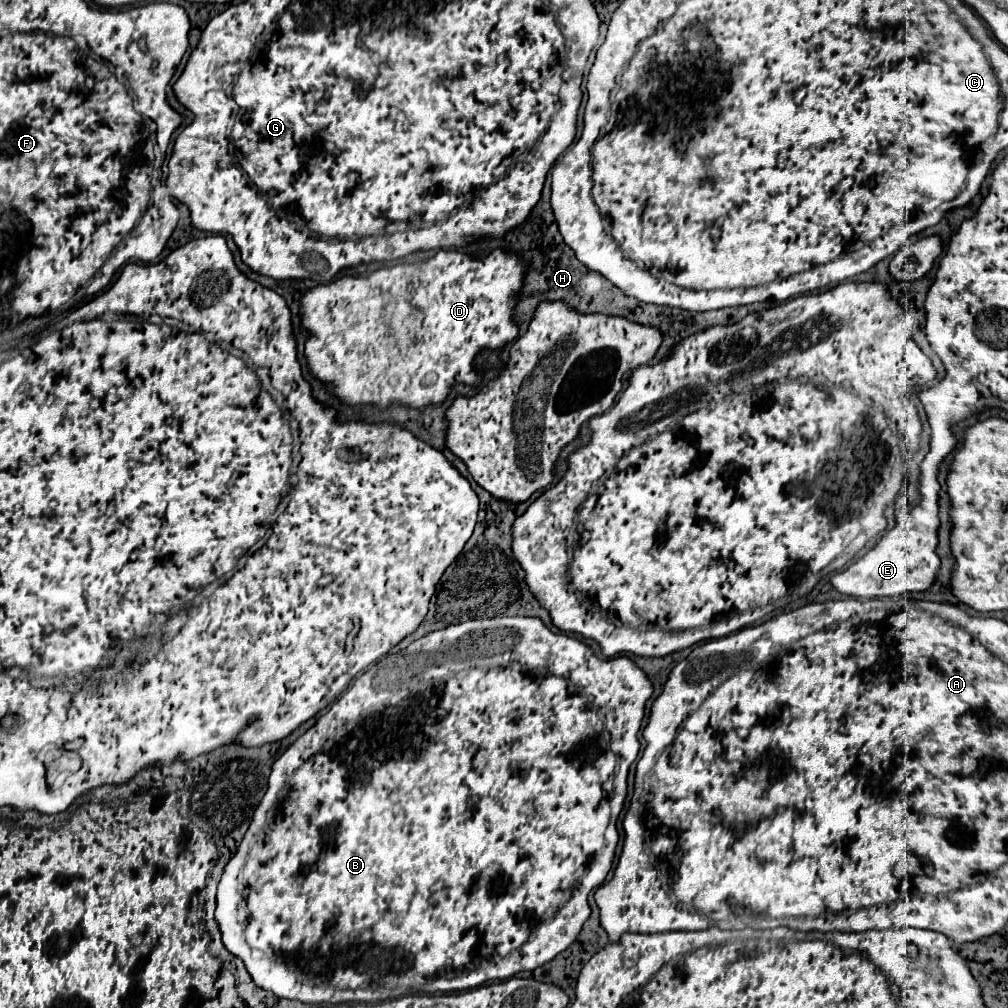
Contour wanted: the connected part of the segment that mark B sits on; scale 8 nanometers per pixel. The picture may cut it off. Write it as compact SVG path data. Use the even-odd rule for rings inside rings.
M517 616L517 618L501 618L501 620L467 620L467 622L461 622L461 624L453 624L453 626L449 626L449 628L443 628L443 630L437 630L437 632L431 632L431 634L427 634L427 636L423 636L423 638L419 638L419 640L415 640L415 642L411 642L411 644L409 644L409 646L407 646L407 648L403 648L403 650L399 650L399 652L397 652L397 654L387 654L387 656L385 656L385 658L381 658L381 660L379 660L379 662L377 662L377 664L373 664L373 666L371 666L371 668L369 668L369 670L367 670L367 672L363 672L363 674L361 674L361 676L359 676L359 678L357 678L357 680L355 680L355 682L353 682L353 684L351 684L351 686L349 686L349 690L347 690L347 692L343 692L343 694L341 694L341 696L339 696L339 698L337 698L337 702L335 702L335 704L333 704L333 706L331 706L331 708L329 708L329 710L327 710L327 712L325 712L325 714L321 714L321 716L319 716L319 718L317 718L317 722L315 722L315 724L313 724L313 726L311 726L311 728L309 728L309 730L307 730L307 732L305 732L305 734L303 734L303 736L299 736L299 738L297 738L297 740L295 740L295 742L293 742L293 744L291 744L291 746L289 746L289 748L287 748L287 750L285 750L285 752L283 752L283 754L281 754L281 756L279 756L279 758L277 758L277 762L275 762L275 764L273 764L273 768L271 768L271 776L269 776L269 786L267 786L267 792L265 792L265 796L263 796L263 800L261 800L261 804L259 804L259 806L257 806L257 808L255 808L255 814L253 814L253 820L251 820L251 824L249 824L249 828L247 828L247 832L245 832L245 836L243 836L243 842L241 842L241 844L239 844L239 848L237 848L237 852L235 852L235 854L233 854L233 858L231 858L231 860L229 860L229 862L227 862L227 866L225 866L225 870L223 870L223 876L221 876L221 880L219 880L219 886L217 886L217 908L215 908L215 922L217 922L217 928L219 928L219 932L221 932L221 940L223 940L223 944L225 944L225 948L227 948L227 950L229 950L229 952L231 952L231 954L235 954L235 956L237 956L237 958L241 958L241 960L243 960L243 964L245 964L245 966L247 966L247 970L249 970L249 974L251 974L251 976L253 976L253 982L255 982L255 984L257 984L257 986L259 986L259 988L263 988L263 990L267 990L267 992L273 992L273 994L275 994L275 996L279 996L279 998L287 998L287 1000L297 1000L297 1002L305 1002L305 1004L341 1004L341 1002L347 1002L347 1004L359 1004L359 1002L381 1002L381 1000L387 1000L387 998L395 998L395 996L403 996L403 994L413 994L413 992L429 992L429 994L433 994L433 992L453 992L453 990L469 990L469 988L477 988L477 986L481 986L481 984L485 984L485 982L493 982L493 980L509 980L509 978L513 978L513 976L515 976L515 974L519 974L519 972L533 972L533 970L535 970L535 968L539 968L539 966L543 966L543 964L547 964L547 962L551 962L551 960L553 960L553 958L555 958L555 956L557 956L557 954L561 954L561 952L563 952L563 950L567 950L567 948L569 948L569 946L571 946L571 944L573 944L573 942L575 942L575 940L577 940L577 936L579 936L579 932L581 932L581 928L583 928L583 924L585 924L585 920L587 920L587 918L589 918L589 914L591 914L591 908L589 908L589 904L587 904L587 896L589 896L589 892L591 892L591 890L593 890L593 888L597 888L597 886L601 886L601 884L603 884L603 882L605 882L605 878L607 878L607 874L609 874L609 870L611 870L611 866L613 866L613 856L615 856L615 848L617 848L617 838L619 838L619 836L617 836L617 830L615 830L615 822L617 822L617 816L619 816L619 814L621 814L621 810L623 810L623 804L625 804L625 798L627 798L627 780L625 780L625 782L615 782L615 781L618 781L618 780L613 780L613 776L615 776L615 766L617 766L617 762L619 762L619 776L623 776L623 778L627 778L627 772L629 772L629 766L631 766L631 764L633 764L633 760L635 760L635 758L637 758L637 752L639 752L639 738L637 738L637 736L639 736L639 728L641 728L641 722L643 722L643 716L645 716L645 704L647 704L647 700L649 700L649 698L651 698L651 696L653 696L653 686L651 686L651 682L649 682L649 680L647 680L647 676L645 676L645 672L643 672L643 670L641 670L641 668L637 668L637 666L635 666L635 662L633 662L633 660L629 660L629 658L627 658L627 656L617 656L617 658L601 658L601 656L597 656L597 654L595 654L595 652L593 652L593 648L591 648L591 646L587 646L587 644L585 644L585 642L579 642L579 640L577 640L577 638L571 638L571 636L567 636L567 634L555 634L555 632L551 632L551 630L549 630L549 628L547 628L547 626L545 626L545 624L543 624L543 622L541 622L541 620L539 620L539 618L527 618L527 616ZM421 680L423 680L423 682L425 682L425 688L421 688L421 692L415 692L415 690L411 690L411 688L417 688L417 686L421 686ZM403 690L411 690L411 692L413 692L413 696L409 696L409 700L401 700L401 692L403 692ZM613 734L617 734L617 754L615 754L615 752L613 752L613 748L611 748L611 742L613 742Z

